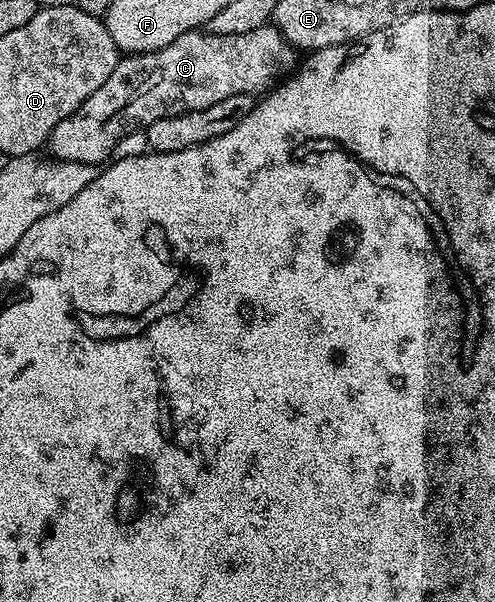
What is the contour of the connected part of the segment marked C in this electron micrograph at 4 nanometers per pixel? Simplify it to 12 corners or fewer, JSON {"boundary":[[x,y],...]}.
{"boundary":[[272,24],[121,57],[46,143],[96,166],[162,116],[263,95],[296,69]]}

